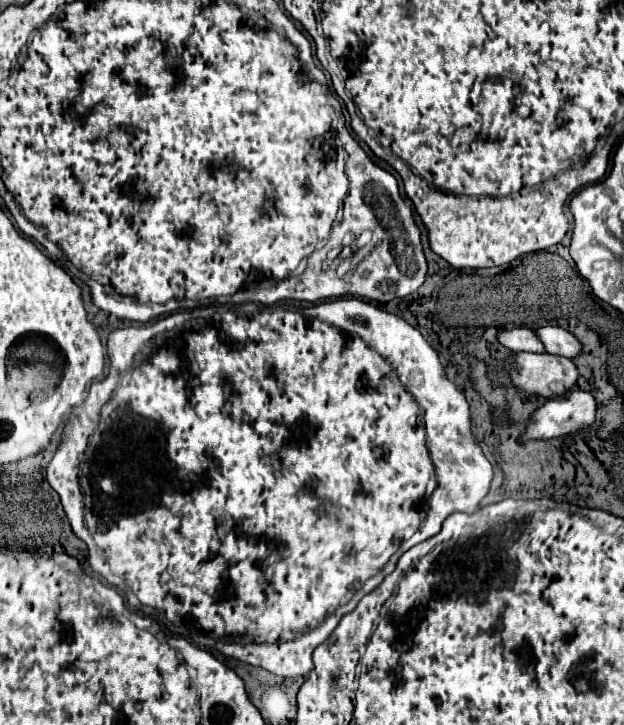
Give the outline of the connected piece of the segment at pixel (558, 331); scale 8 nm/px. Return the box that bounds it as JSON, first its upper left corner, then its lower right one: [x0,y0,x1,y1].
[535,326,581,358]

